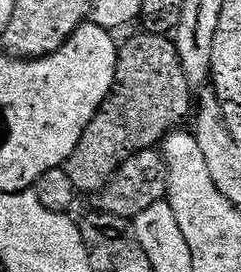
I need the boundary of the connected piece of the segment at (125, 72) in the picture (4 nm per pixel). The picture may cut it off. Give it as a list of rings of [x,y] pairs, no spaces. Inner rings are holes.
[[[138,31],[135,37],[121,42],[112,91],[98,108],[92,123],[88,123],[84,135],[80,135],[76,151],[66,160],[65,171],[79,194],[101,194],[103,187],[133,153],[157,146],[191,113],[192,90],[184,79],[173,40],[160,33]]]

